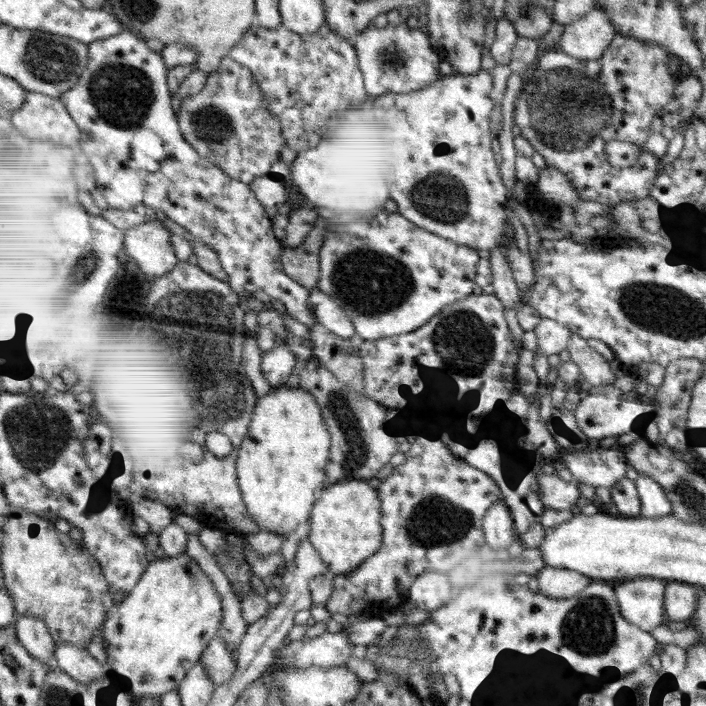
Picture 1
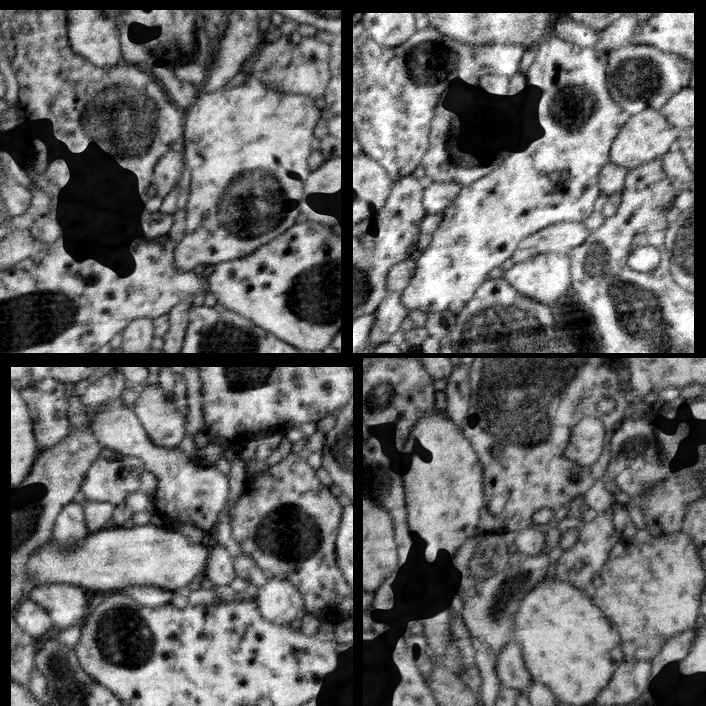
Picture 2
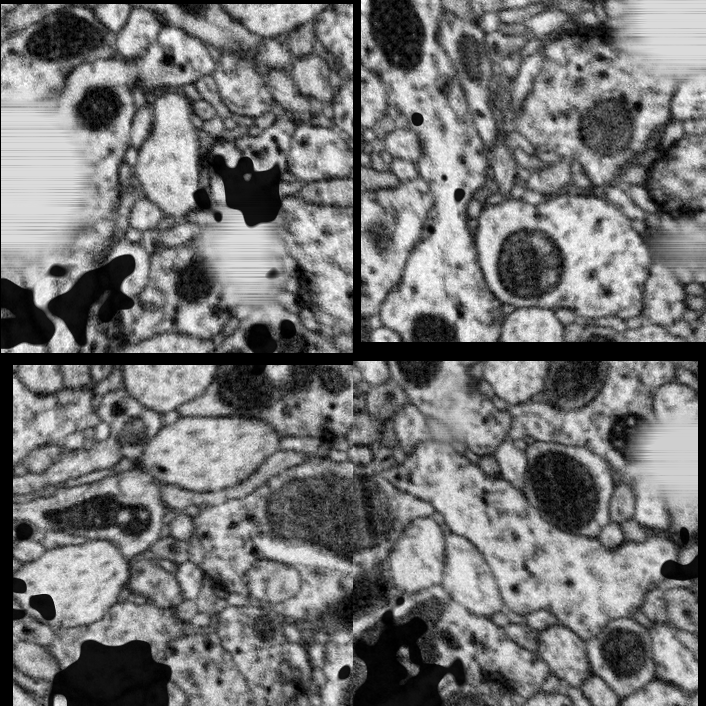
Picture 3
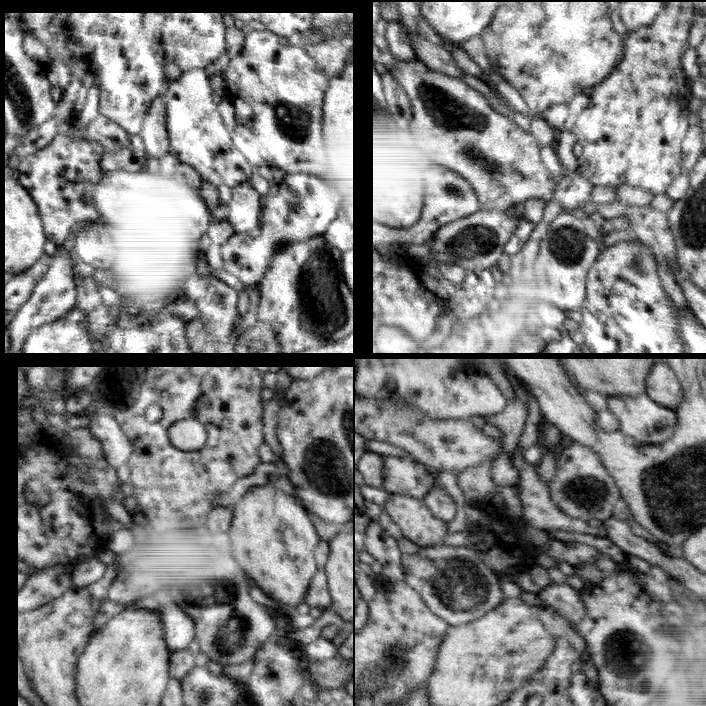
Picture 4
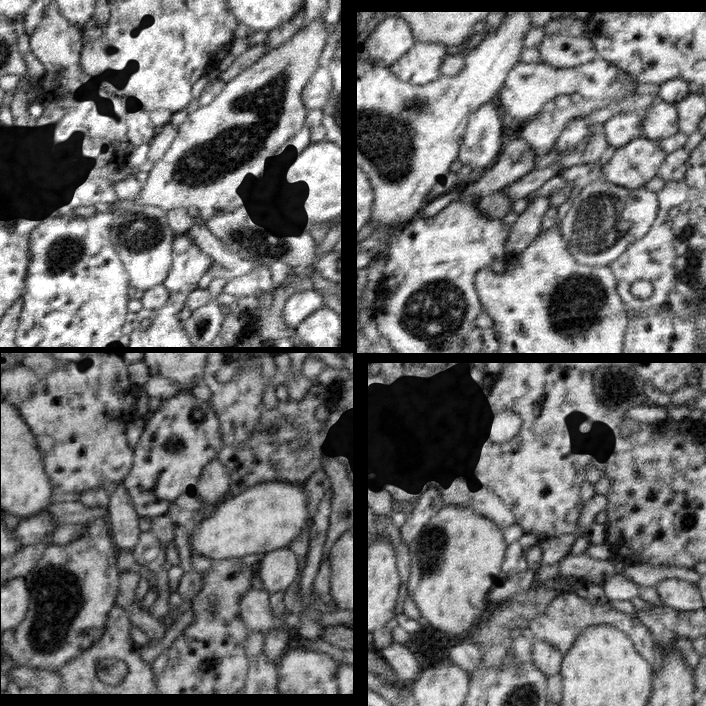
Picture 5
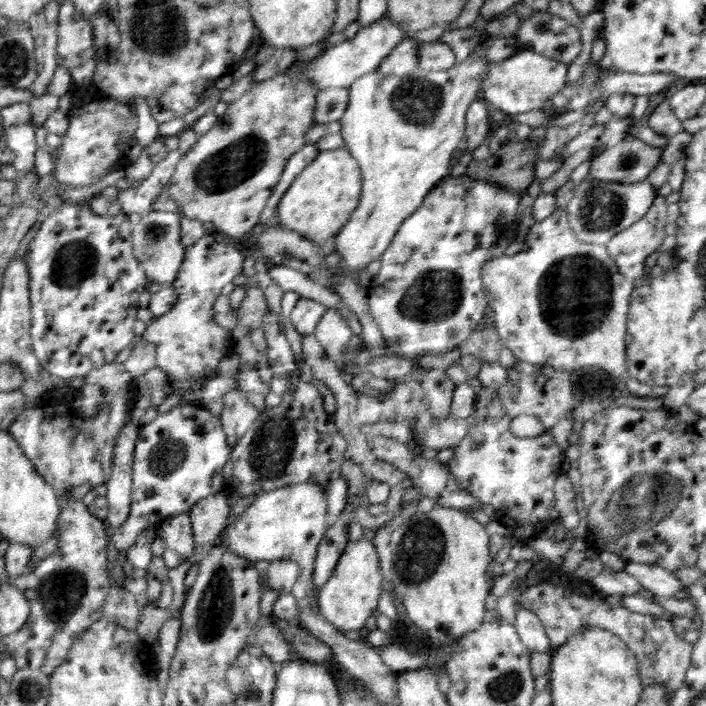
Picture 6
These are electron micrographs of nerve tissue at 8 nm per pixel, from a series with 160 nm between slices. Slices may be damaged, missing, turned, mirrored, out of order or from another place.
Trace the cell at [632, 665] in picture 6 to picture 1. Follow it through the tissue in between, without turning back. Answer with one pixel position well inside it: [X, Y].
[151, 639]

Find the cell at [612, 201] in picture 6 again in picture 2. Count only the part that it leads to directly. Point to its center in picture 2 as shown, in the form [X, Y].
[565, 237]

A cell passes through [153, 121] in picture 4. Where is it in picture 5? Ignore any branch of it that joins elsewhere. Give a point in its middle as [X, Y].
[214, 483]

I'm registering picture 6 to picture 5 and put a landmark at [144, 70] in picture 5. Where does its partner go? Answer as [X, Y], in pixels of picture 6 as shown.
[157, 77]

